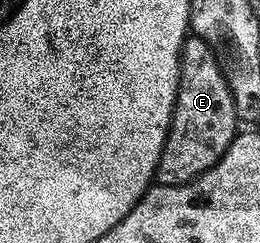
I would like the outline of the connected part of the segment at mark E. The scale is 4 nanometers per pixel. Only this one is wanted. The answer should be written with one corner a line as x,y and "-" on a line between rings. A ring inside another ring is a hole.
200,35
185,38
180,53
180,85
162,155
153,180
164,186
186,185
210,169
236,137
240,115
219,58

